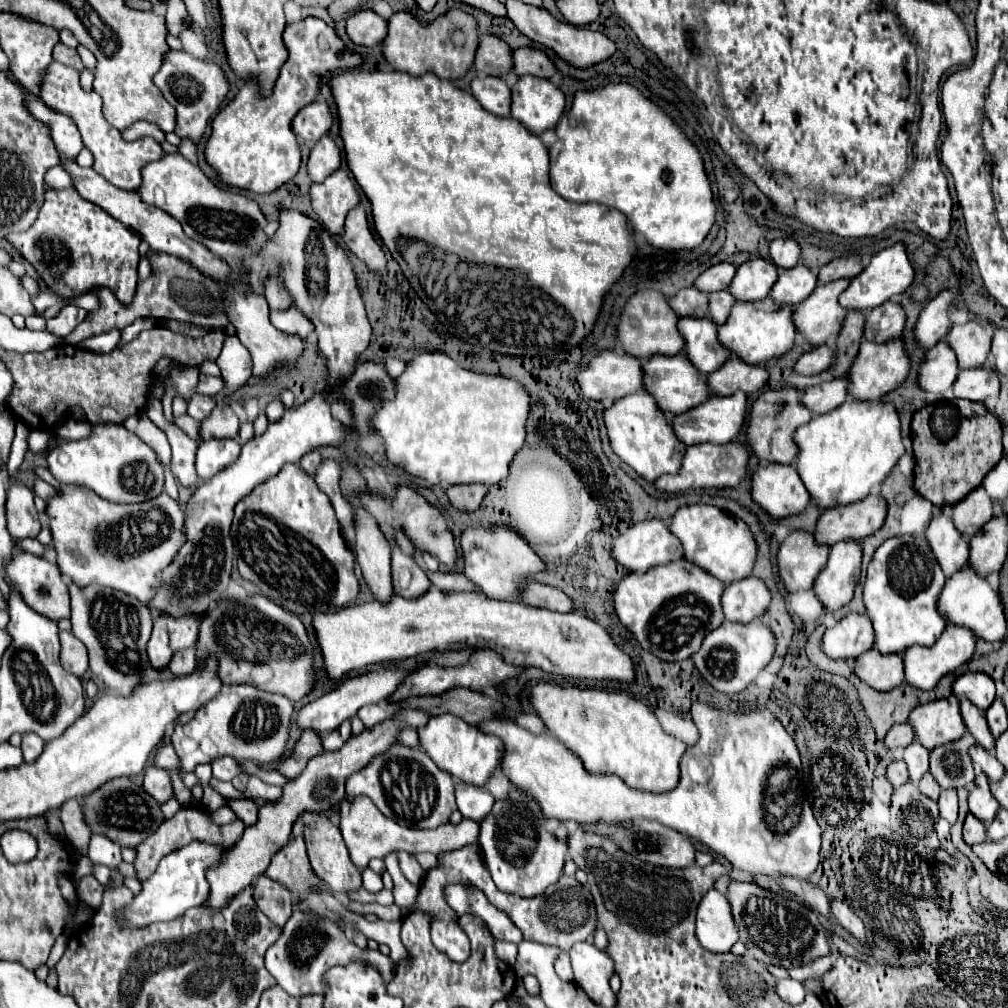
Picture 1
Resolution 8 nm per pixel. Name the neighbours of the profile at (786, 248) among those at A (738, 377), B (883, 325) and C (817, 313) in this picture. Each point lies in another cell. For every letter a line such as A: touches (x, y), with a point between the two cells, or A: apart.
A: apart
B: apart
C: apart

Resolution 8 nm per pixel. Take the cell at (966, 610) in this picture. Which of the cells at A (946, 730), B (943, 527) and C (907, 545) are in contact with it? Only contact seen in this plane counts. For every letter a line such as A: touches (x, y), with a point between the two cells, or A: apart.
A: apart
B: touches (958, 570)
C: touches (938, 603)

